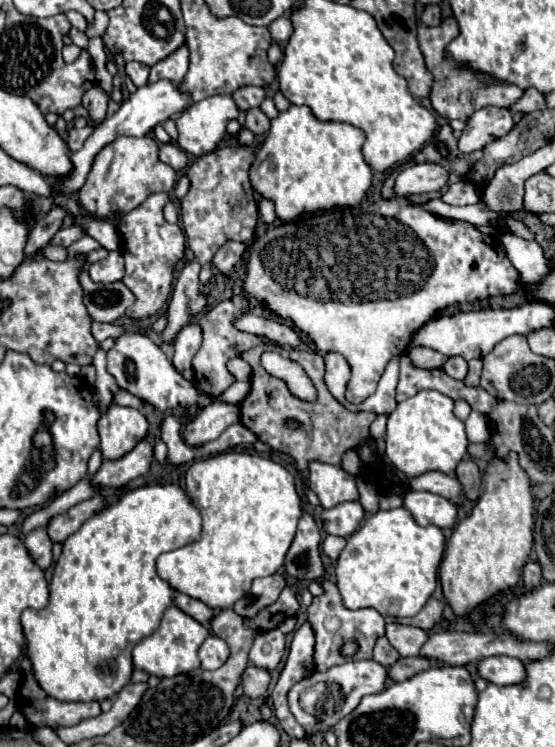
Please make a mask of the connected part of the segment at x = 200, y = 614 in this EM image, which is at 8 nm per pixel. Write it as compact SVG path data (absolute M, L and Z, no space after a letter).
M178 594L174 598L174 606L178 606L180 610L184 610L186 614L190 614L194 620L198 620L202 624L210 622L214 618L214 614L216 614L212 608L208 608L208 604L200 602L200 600L192 598L192 596L184 596L184 594Z

